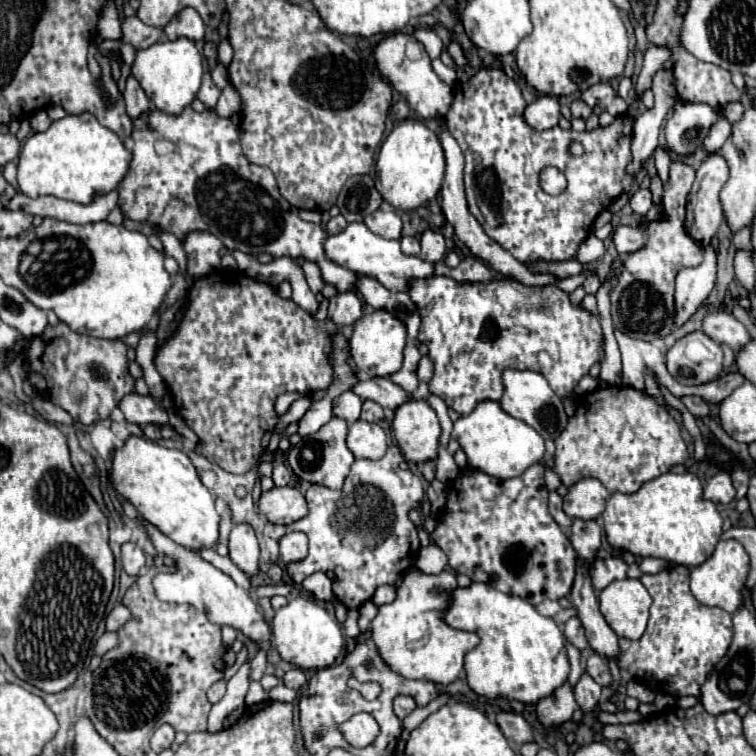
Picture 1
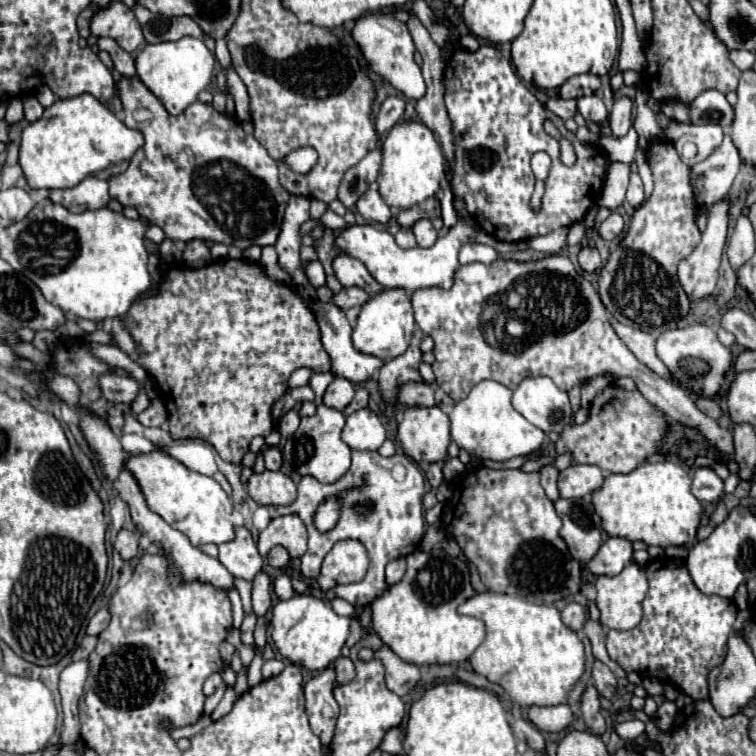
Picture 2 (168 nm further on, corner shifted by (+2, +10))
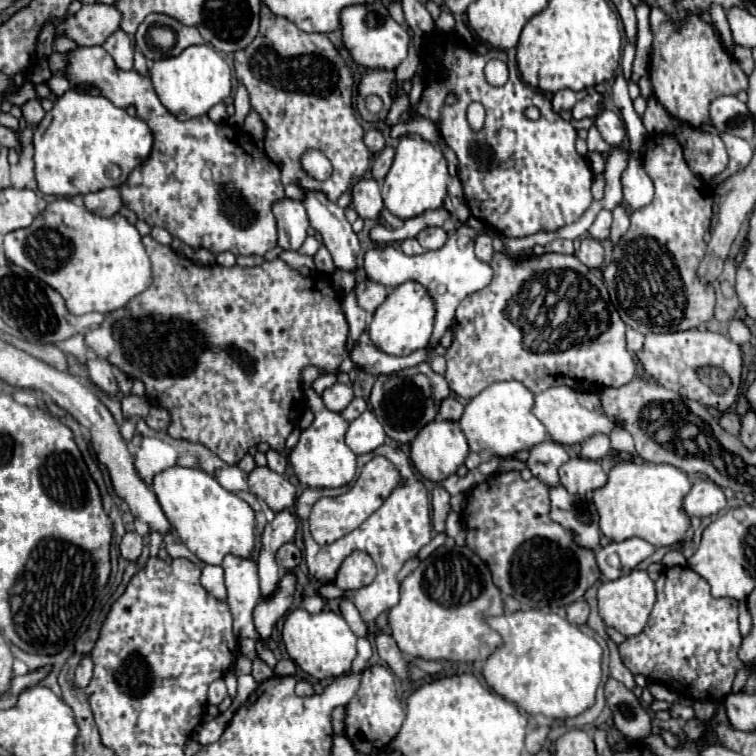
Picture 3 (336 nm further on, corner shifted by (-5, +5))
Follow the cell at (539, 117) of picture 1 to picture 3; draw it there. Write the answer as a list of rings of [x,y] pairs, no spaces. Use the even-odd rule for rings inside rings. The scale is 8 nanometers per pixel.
[[[593,94],[593,96],[585,96],[583,100],[579,100],[575,104],[575,108],[571,110],[575,120],[583,120],[583,118],[595,118],[597,112],[601,110],[603,104],[603,94]]]

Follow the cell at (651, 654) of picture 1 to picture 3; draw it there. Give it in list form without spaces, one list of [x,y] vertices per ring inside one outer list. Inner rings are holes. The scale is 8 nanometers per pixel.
[[[687,566],[665,568],[655,582],[657,586],[657,602],[649,616],[647,626],[641,634],[627,638],[619,644],[619,654],[623,664],[631,670],[633,676],[641,674],[653,682],[661,682],[677,694],[695,696],[695,700],[721,700],[731,692],[733,678],[737,668],[743,664],[737,658],[737,650],[741,646],[741,634],[737,624],[739,604],[733,598],[713,598],[709,592],[709,584]]]

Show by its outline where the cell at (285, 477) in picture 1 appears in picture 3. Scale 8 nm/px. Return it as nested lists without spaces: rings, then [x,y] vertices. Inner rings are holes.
[[[269,450],[267,452],[267,466],[273,470],[273,472],[277,472],[277,474],[283,474],[285,472],[285,468],[287,468],[287,458],[283,456],[283,454],[279,454],[279,452],[275,452],[275,450]]]

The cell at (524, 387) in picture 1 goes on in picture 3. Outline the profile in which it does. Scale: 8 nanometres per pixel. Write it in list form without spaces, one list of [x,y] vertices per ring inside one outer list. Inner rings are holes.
[[[555,386],[555,388],[547,388],[545,392],[537,394],[533,414],[543,422],[549,436],[559,444],[581,444],[587,436],[591,436],[595,432],[609,434],[615,428],[615,424],[607,416],[585,410],[577,402],[577,394],[569,386]]]

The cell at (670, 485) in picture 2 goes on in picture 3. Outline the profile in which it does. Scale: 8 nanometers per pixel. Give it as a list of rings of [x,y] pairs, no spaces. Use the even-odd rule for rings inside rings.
[[[619,460],[611,468],[607,484],[593,492],[593,504],[601,518],[601,532],[613,542],[637,536],[653,546],[673,548],[691,528],[691,516],[683,514],[683,498],[689,494],[689,490],[689,476],[675,466]]]

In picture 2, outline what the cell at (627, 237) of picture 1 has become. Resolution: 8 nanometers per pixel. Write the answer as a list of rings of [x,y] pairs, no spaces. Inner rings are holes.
[[[612,211],[610,217],[608,217],[606,221],[602,221],[600,227],[598,227],[598,235],[600,235],[602,239],[608,239],[608,241],[616,239],[622,231],[624,231],[624,219],[622,219],[622,215],[616,213],[616,211]]]

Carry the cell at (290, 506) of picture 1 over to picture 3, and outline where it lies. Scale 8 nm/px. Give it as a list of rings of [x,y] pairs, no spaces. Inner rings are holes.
[[[255,468],[249,478],[249,492],[261,498],[273,512],[289,510],[295,504],[295,486],[269,468]]]

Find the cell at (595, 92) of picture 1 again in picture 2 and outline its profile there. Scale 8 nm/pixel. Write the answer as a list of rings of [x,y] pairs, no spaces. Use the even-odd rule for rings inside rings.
[[[577,75],[570,78],[559,88],[562,99],[577,99],[588,93],[594,93],[600,87],[600,79],[592,75]]]

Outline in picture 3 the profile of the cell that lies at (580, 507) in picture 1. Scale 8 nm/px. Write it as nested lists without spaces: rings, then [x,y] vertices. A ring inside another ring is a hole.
[[[571,458],[567,464],[559,468],[561,486],[567,488],[569,494],[587,494],[607,484],[607,474],[601,468],[601,462]]]

